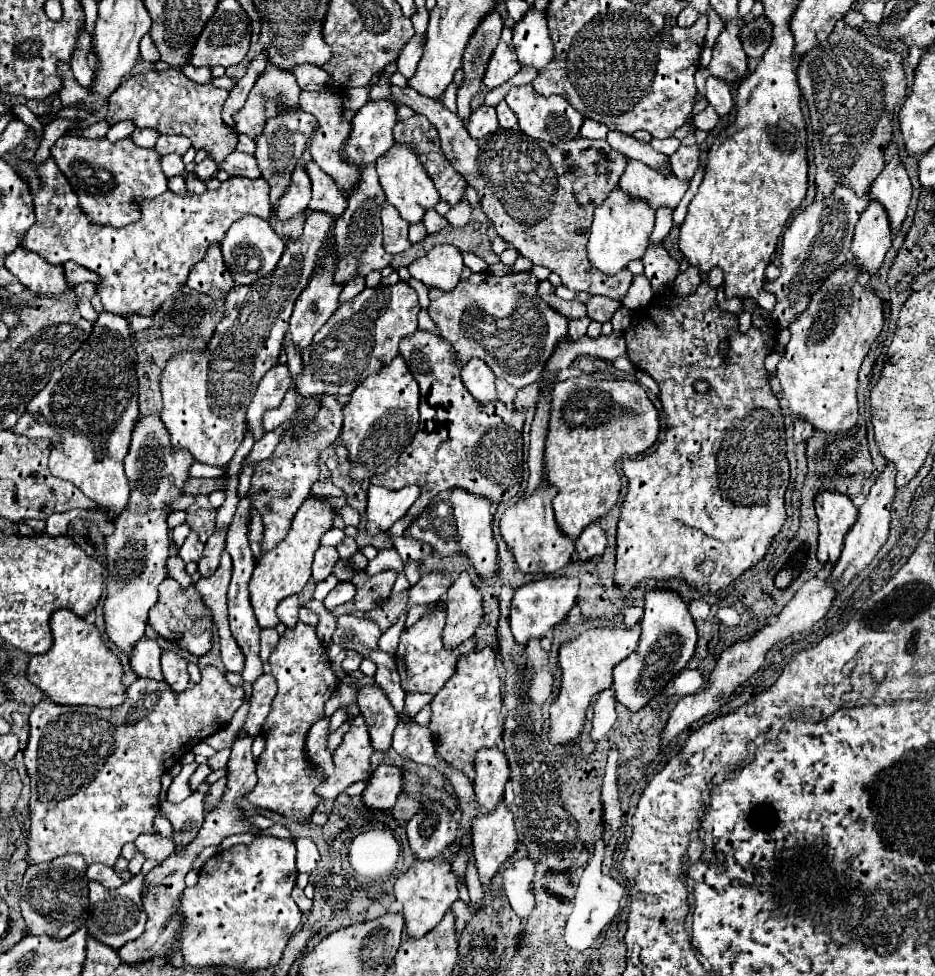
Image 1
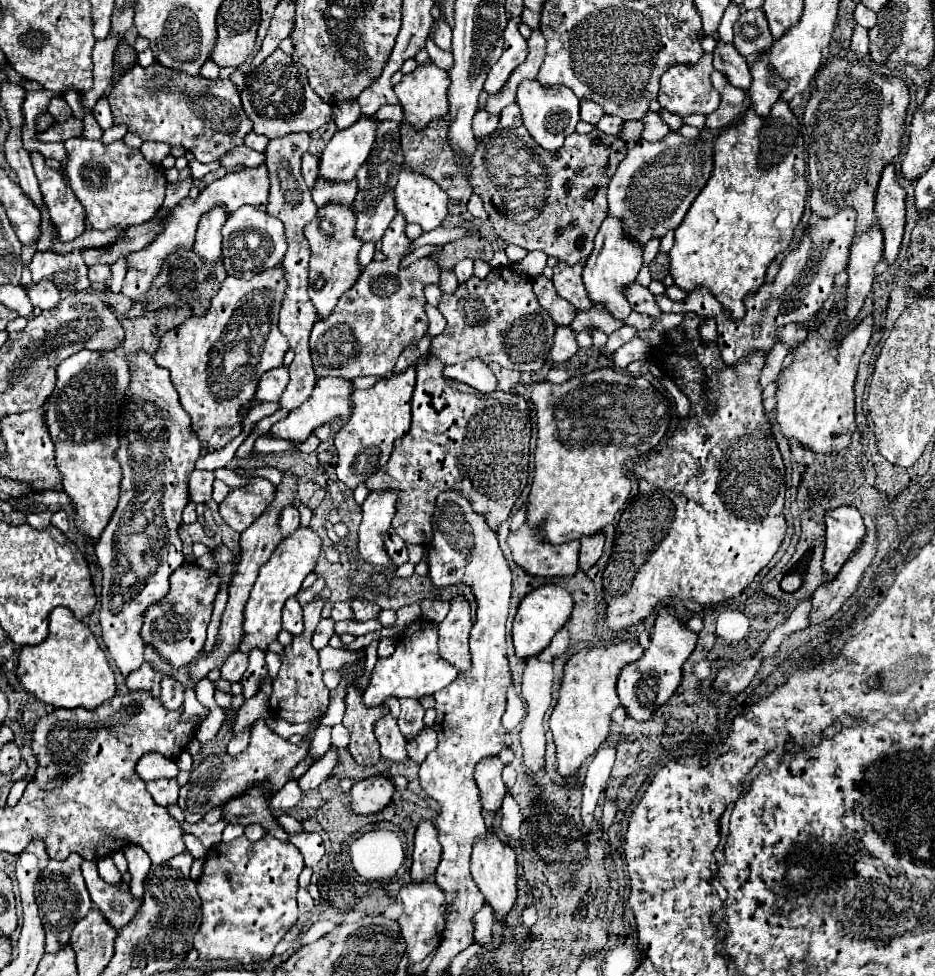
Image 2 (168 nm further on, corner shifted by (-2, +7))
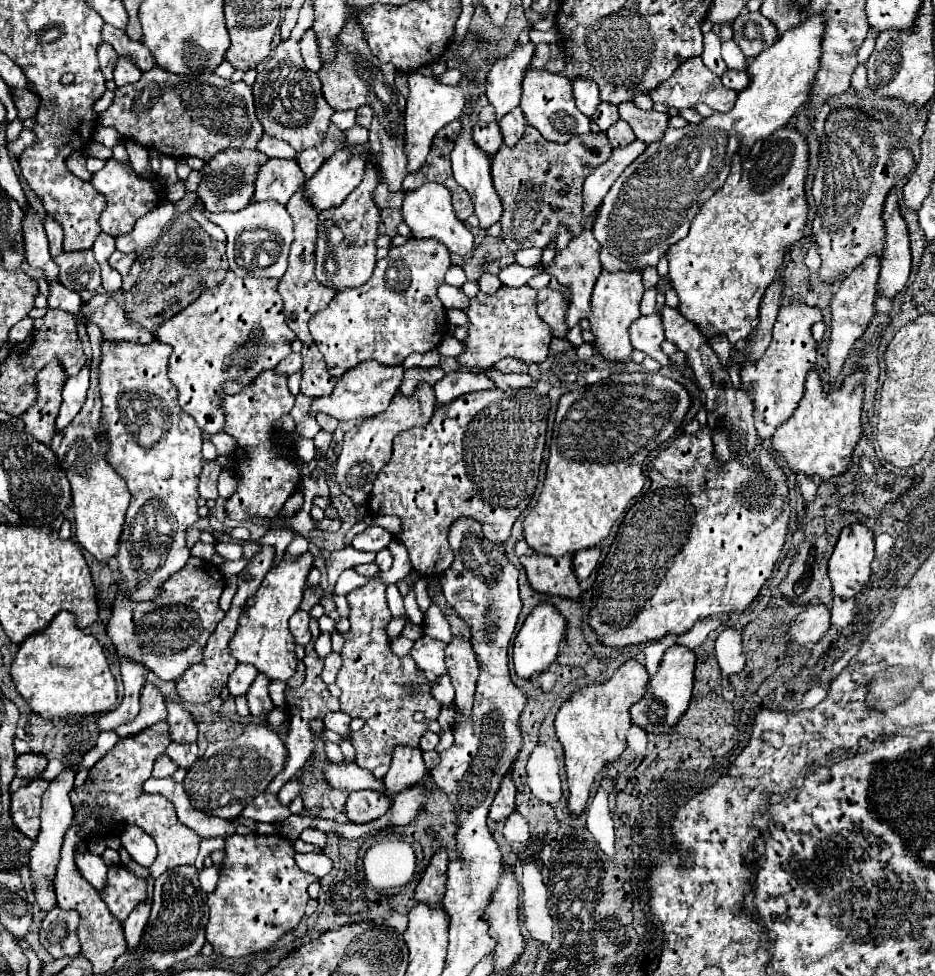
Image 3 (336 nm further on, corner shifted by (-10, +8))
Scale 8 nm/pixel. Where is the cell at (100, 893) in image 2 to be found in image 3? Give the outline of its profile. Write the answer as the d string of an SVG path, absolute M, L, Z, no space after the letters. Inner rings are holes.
M86 853L86 855L76 855L76 867L80 869L82 877L98 891L104 891L106 887L106 871L108 867L104 865L102 857L100 855L92 855L92 853Z

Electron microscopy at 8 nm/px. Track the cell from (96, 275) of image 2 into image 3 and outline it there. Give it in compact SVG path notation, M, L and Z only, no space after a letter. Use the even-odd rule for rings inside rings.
M114 251L114 253L110 255L110 259L108 259L108 265L110 265L112 269L116 269L122 277L128 275L132 263L134 263L134 255L124 255L124 253L120 253L120 251Z

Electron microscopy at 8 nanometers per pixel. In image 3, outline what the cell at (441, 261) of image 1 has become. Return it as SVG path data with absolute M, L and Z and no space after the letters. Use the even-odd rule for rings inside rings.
M446 283L438 287L438 297L446 309L450 309L450 307L466 309L466 305L468 305L468 297L464 295L464 291L460 287L452 287Z

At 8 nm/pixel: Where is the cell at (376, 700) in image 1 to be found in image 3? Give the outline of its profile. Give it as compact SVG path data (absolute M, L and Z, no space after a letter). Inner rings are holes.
M396 745L392 751L392 767L384 775L384 785L388 795L396 795L402 789L414 785L426 775L422 761L422 751L410 745Z

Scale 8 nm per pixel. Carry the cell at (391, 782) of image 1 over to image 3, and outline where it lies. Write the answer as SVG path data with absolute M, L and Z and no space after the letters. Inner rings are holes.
M364 789L350 793L346 801L346 817L354 823L368 823L382 817L392 805L392 799L386 793Z

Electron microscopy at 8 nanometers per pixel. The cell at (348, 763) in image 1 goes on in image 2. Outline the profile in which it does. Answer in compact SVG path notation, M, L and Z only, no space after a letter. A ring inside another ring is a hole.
M416 620L410 624L402 636L398 638L396 652L388 658L378 658L372 680L364 692L364 704L366 706L380 706L386 698L422 698L426 694L434 694L448 686L458 672L454 666L450 666L446 660L438 654L438 624L430 620Z

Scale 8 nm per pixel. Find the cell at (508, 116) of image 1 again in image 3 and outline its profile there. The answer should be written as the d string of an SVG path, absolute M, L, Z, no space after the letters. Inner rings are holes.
M516 107L516 109L512 109L512 113L508 113L506 117L502 117L502 121L498 125L500 125L500 131L504 135L504 143L512 147L522 137L522 133L524 133L526 117L524 117L522 109Z

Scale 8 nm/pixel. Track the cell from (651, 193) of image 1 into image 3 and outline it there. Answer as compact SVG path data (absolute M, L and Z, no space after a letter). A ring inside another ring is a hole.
M814 13L800 21L800 25L790 27L774 45L764 49L750 65L748 73L752 75L752 83L738 93L736 105L728 113L714 113L706 117L700 125L686 125L684 129L666 129L662 141L650 143L646 151L634 159L624 173L616 179L616 183L606 193L596 225L592 229L594 237L602 245L600 261L602 267L608 271L630 271L630 269L644 269L646 265L658 265L662 253L668 251L670 245L686 237L690 229L690 221L698 213L698 209L724 185L730 173L730 161L740 147L752 147L756 141L766 139L776 129L784 127L790 117L804 105L810 97L814 77L820 69L820 55L822 55L822 39L826 31L826 17L824 13Z

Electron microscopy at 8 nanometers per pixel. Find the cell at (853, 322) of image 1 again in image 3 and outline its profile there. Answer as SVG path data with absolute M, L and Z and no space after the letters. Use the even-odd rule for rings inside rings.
M858 367L850 373L838 389L824 387L820 373L814 369L806 377L806 391L792 417L782 423L772 435L772 447L786 459L788 467L808 477L830 479L846 471L854 445L862 435L862 397L866 373Z

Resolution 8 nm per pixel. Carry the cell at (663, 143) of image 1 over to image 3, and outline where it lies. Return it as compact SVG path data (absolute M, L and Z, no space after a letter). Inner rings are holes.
M634 103L620 105L618 111L620 111L620 119L624 119L632 127L634 135L644 143L660 141L664 131L668 129L668 119L670 119L668 113L660 113L654 109L644 111Z

